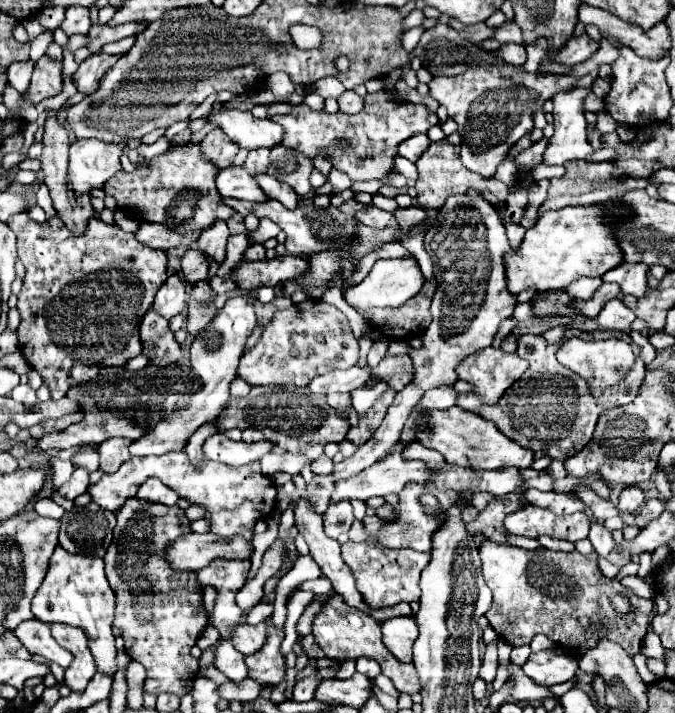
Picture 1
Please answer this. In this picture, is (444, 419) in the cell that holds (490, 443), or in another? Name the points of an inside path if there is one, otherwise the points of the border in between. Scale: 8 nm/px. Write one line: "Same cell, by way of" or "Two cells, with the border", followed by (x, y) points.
Same cell, by way of (467, 434)

